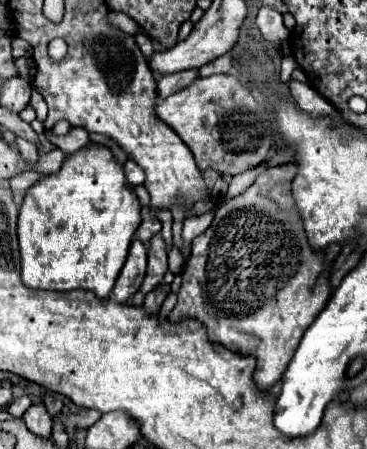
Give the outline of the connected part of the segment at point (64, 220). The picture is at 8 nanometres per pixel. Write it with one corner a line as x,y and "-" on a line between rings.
92,142
86,148
66,156
56,174
42,176
32,188
28,188
20,206
18,240
22,282
28,288
50,288
56,292
82,288
92,290
98,298
108,298
128,256
130,242
142,222
140,210
142,206
134,194
134,186
126,182
124,166
116,162
110,148

